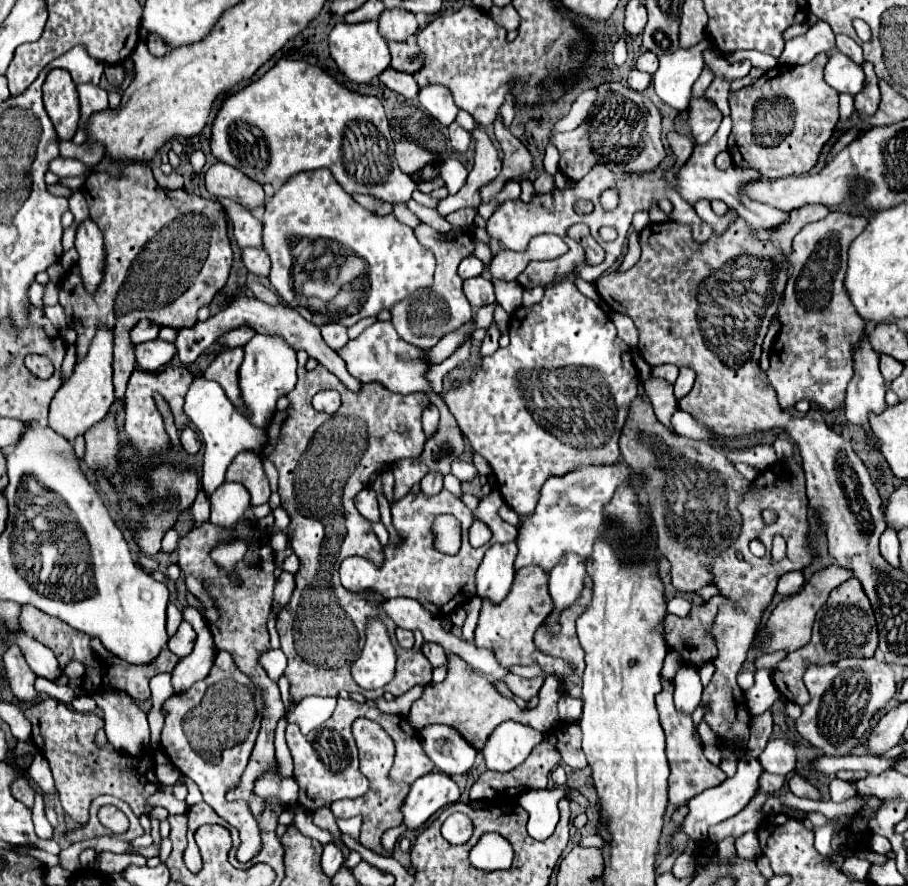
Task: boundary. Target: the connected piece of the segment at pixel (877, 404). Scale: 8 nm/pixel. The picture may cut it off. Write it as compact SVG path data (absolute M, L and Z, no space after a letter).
M861 341L855 351L855 377L847 387L845 417L869 435L869 413L881 415L887 409L887 383L879 373L879 353L871 349L869 341Z

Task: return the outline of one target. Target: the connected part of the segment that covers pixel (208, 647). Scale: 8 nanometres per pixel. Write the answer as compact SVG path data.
M187 605L183 609L183 619L193 625L193 629L197 633L197 641L195 641L195 647L193 647L191 655L181 659L177 663L177 667L173 669L173 689L175 689L175 693L183 693L195 681L205 679L211 665L213 665L215 653L217 653L215 643L213 643L213 635L209 631L203 615L195 607Z

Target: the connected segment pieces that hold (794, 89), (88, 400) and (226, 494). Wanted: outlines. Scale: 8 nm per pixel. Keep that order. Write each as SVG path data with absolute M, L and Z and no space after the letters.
M827 53L805 65L777 65L753 85L729 95L733 131L729 153L739 167L757 169L765 179L801 175L817 163L817 155L839 121L839 93L823 79Z
M99 325L99 331L89 347L87 357L75 365L73 375L61 385L61 389L55 393L51 401L49 427L57 435L65 437L69 443L73 443L77 435L87 433L97 421L101 421L115 401L113 383L111 383L111 375L113 375L111 349L113 349L113 333L107 327Z
M239 481L221 483L211 495L211 517L209 523L215 527L233 533L239 521L245 517L249 509L249 493Z

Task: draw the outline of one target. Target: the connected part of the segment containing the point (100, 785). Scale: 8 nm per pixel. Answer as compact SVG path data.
M45 699L33 707L27 707L25 717L33 725L31 737L35 745L51 765L61 807L71 819L85 823L89 819L89 805L97 795L113 795L123 799L129 803L137 817L141 813L149 813L145 801L159 789L159 781L155 777L155 761L151 755L127 755L125 759L125 753L115 751L111 745L97 749L93 737L95 731L103 727L103 719L95 713L77 713L57 699Z

